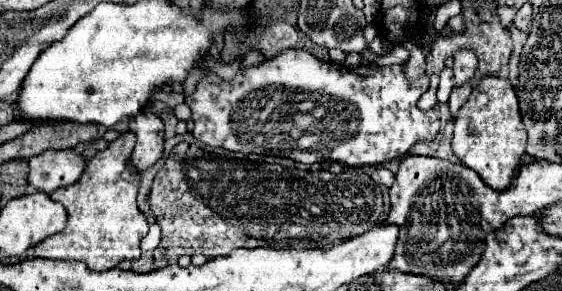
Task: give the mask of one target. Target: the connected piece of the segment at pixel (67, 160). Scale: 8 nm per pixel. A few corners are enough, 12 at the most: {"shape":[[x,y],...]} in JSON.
{"shape":[[74,149],[44,151],[28,161],[28,183],[52,193],[86,167]]}

